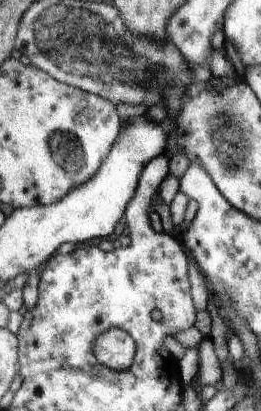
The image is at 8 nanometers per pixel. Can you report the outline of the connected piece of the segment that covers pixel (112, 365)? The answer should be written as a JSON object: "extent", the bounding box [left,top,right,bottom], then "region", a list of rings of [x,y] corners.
{"extent":[95,329,134,370],"region":[[[122,329],[106,331],[95,342],[96,358],[111,370],[126,370],[133,361],[134,339]]]}

